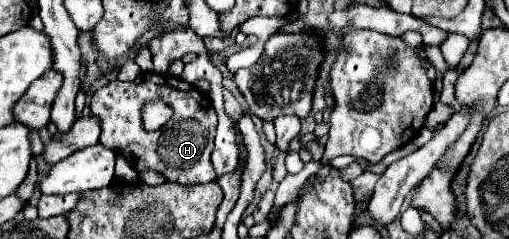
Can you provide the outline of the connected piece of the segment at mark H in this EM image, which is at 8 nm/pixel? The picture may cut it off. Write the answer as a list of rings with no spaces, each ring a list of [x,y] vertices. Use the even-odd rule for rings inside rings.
[[[139,73],[135,81],[111,81],[105,87],[97,89],[91,97],[91,115],[99,119],[103,133],[101,143],[109,149],[119,147],[127,159],[127,163],[137,171],[153,169],[165,175],[167,181],[195,185],[209,183],[217,179],[215,169],[211,165],[213,139],[217,129],[217,113],[211,105],[211,99],[203,95],[195,85],[183,81],[175,75],[159,75],[159,73]],[[145,99],[163,99],[173,107],[173,119],[159,131],[145,131],[141,127],[141,105]]]

